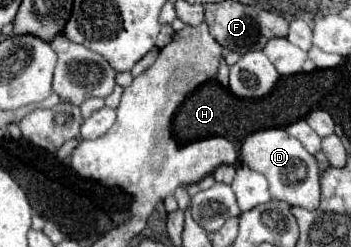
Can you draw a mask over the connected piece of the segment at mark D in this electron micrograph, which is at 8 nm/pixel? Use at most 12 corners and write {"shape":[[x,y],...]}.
{"shape":[[284,129],[246,137],[242,163],[272,199],[320,205],[320,169]]}

